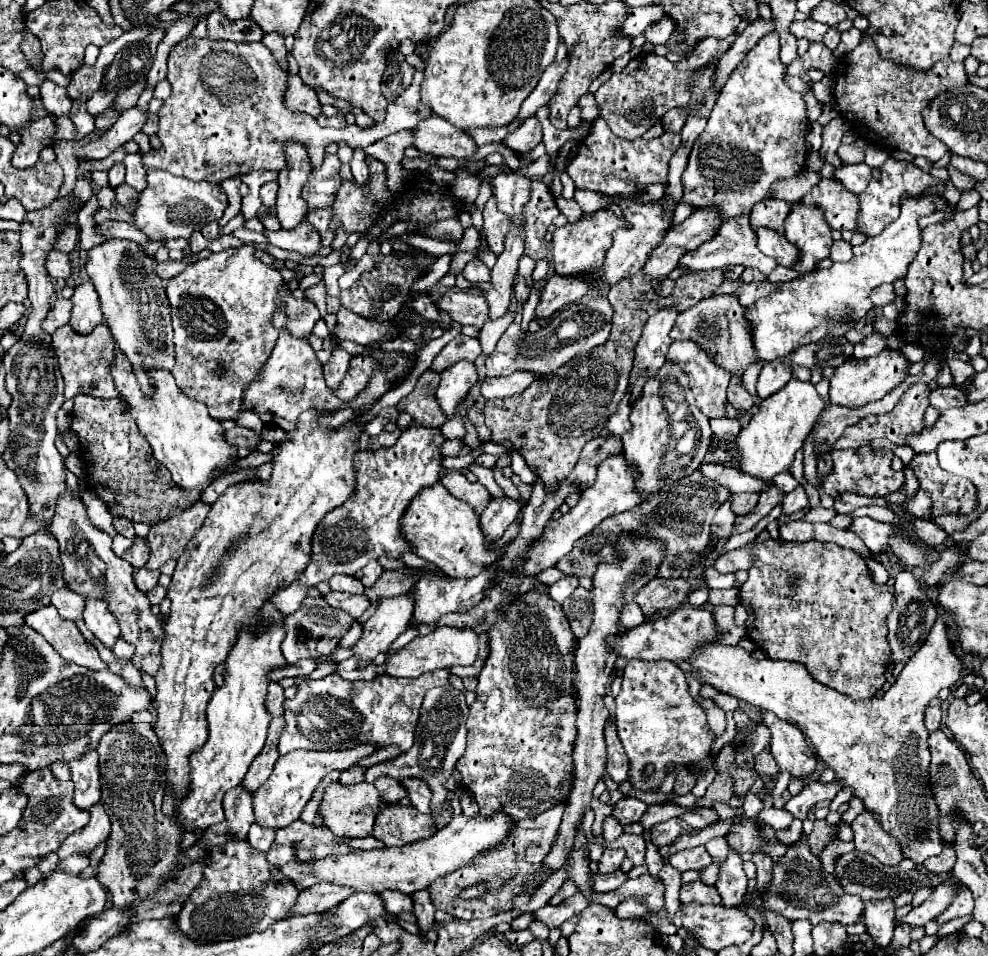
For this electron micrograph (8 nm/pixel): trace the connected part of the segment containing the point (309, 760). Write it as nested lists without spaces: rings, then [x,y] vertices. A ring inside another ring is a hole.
[[[360,743],[352,749],[344,751],[292,751],[284,757],[278,757],[272,775],[264,781],[262,787],[258,787],[252,793],[254,799],[254,821],[268,829],[280,829],[288,827],[292,821],[296,821],[304,809],[304,805],[310,801],[312,791],[318,787],[318,783],[330,773],[330,771],[346,771],[352,769],[362,757],[372,755],[374,751],[380,751],[382,745],[376,743]]]

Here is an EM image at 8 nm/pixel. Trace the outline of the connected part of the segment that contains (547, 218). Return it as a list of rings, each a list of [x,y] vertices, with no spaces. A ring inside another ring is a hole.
[[[532,181],[532,197],[528,201],[528,209],[524,211],[526,223],[526,255],[532,259],[546,259],[548,255],[548,243],[544,241],[544,235],[548,227],[552,225],[552,219],[558,215],[556,201],[550,193],[550,189],[542,181]]]

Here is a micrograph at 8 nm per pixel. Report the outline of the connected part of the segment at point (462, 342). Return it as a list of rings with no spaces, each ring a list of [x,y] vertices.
[[[458,335],[454,337],[432,361],[430,369],[436,373],[442,373],[444,369],[452,367],[458,361],[474,361],[480,355],[480,341],[474,337],[466,337],[466,335]]]

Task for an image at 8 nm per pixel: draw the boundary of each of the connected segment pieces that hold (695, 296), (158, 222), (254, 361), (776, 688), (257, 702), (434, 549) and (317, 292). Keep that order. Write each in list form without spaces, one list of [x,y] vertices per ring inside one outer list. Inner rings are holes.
[[[722,269],[696,271],[680,277],[678,282],[676,280],[672,295],[664,299],[656,295],[656,289],[650,287],[644,271],[638,271],[628,279],[624,277],[608,293],[608,301],[614,309],[614,327],[610,339],[604,345],[580,357],[574,357],[574,361],[568,361],[568,365],[562,365],[548,377],[538,377],[524,393],[486,401],[484,417],[486,425],[492,431],[492,441],[500,443],[504,439],[510,439],[514,443],[514,449],[526,459],[528,467],[538,477],[544,477],[544,483],[554,489],[558,481],[564,479],[576,465],[584,443],[604,431],[610,415],[620,403],[620,397],[624,397],[632,371],[634,347],[648,317],[664,305],[676,305],[678,311],[684,311],[696,305],[700,299],[710,297],[718,289],[718,285],[722,285],[722,281]]]
[[[148,169],[148,185],[140,193],[136,211],[132,213],[132,225],[140,229],[150,241],[162,241],[184,237],[190,239],[194,231],[200,231],[206,223],[222,219],[226,209],[226,193],[220,185],[208,181],[188,181],[168,171]]]
[[[242,245],[184,267],[166,285],[172,307],[176,385],[192,399],[208,407],[216,421],[236,419],[242,391],[276,343],[278,329],[272,325],[274,299],[282,277],[272,267],[254,259],[254,245]]]
[[[942,619],[936,621],[926,643],[910,657],[894,685],[882,697],[864,701],[852,701],[848,695],[820,685],[800,663],[758,661],[738,645],[706,643],[694,649],[688,663],[692,675],[702,685],[712,685],[720,693],[772,711],[798,727],[810,739],[818,757],[834,769],[834,781],[850,787],[852,795],[864,803],[864,809],[874,813],[882,829],[898,839],[906,859],[922,865],[928,857],[942,853],[940,811],[930,789],[930,751],[924,709],[940,689],[956,685],[962,673],[962,661],[952,651]]]
[[[266,601],[262,609],[262,625],[268,631],[258,635],[258,629],[254,633],[240,631],[238,643],[234,645],[232,653],[226,659],[228,673],[224,675],[226,681],[220,689],[214,691],[212,701],[208,703],[208,729],[210,735],[206,743],[190,755],[190,785],[186,797],[182,797],[174,807],[174,817],[178,827],[186,833],[194,833],[196,839],[200,839],[212,825],[224,821],[222,811],[222,799],[228,789],[238,787],[250,767],[250,763],[256,759],[256,755],[262,751],[266,741],[266,731],[272,721],[270,713],[264,709],[264,693],[268,689],[268,673],[280,669],[286,665],[284,655],[280,653],[280,643],[284,641],[284,625],[280,613],[272,609],[272,603]]]
[[[442,483],[424,487],[414,501],[410,501],[400,519],[400,533],[404,533],[412,553],[434,563],[450,577],[468,577],[498,559],[498,551],[490,551],[492,543],[486,543],[480,533],[478,515],[468,503],[452,497]]]
[[[318,283],[318,285],[310,287],[310,289],[306,289],[306,293],[304,293],[304,295],[306,295],[314,305],[316,305],[321,317],[325,317],[327,315],[326,289],[324,289],[324,283]]]

